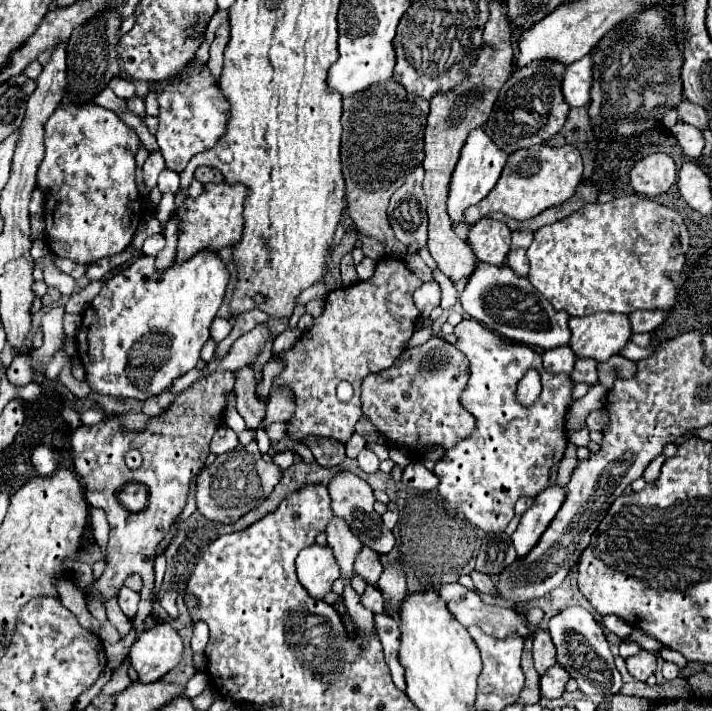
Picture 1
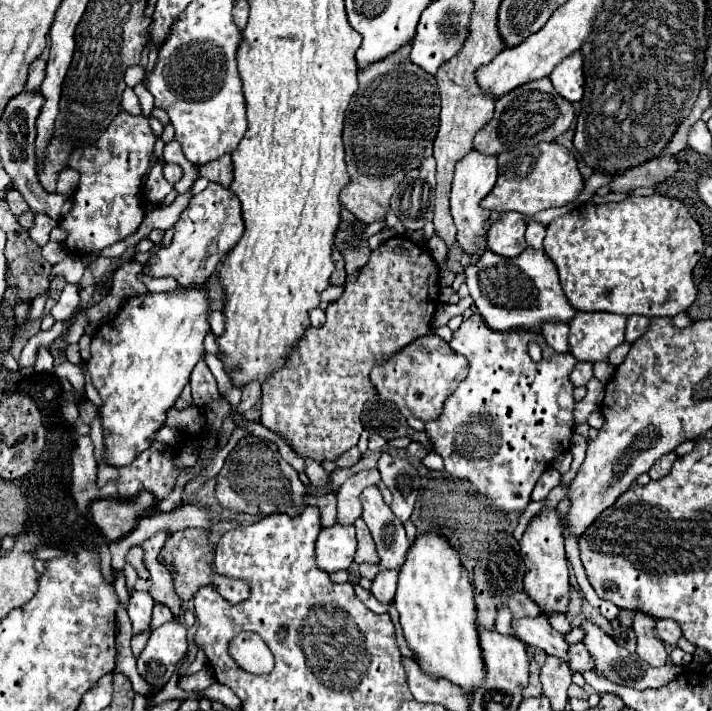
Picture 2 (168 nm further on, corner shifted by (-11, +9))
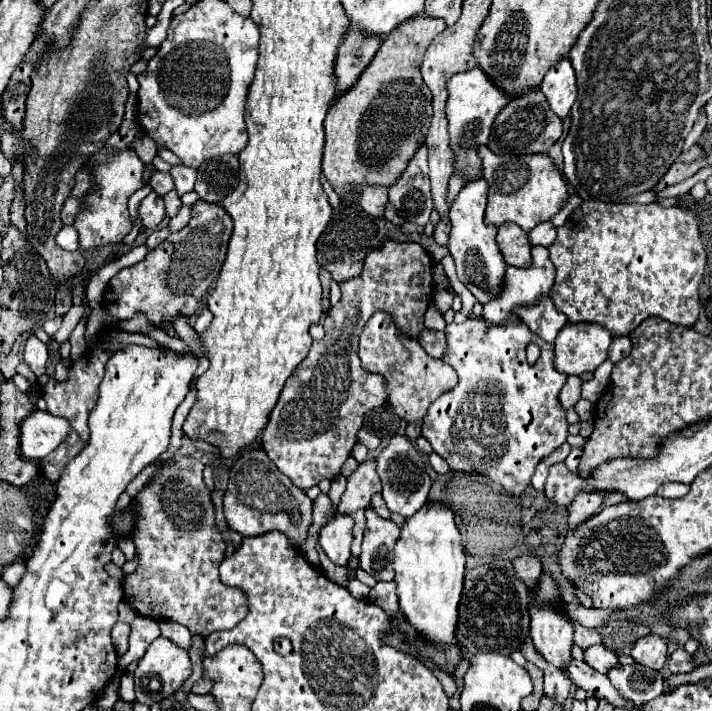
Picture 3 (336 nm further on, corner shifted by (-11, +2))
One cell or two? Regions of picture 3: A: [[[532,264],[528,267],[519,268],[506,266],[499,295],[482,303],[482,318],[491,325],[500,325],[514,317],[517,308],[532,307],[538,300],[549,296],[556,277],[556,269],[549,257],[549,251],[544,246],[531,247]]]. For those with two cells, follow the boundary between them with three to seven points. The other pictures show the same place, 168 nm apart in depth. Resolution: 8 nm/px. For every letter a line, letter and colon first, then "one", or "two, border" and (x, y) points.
A: one

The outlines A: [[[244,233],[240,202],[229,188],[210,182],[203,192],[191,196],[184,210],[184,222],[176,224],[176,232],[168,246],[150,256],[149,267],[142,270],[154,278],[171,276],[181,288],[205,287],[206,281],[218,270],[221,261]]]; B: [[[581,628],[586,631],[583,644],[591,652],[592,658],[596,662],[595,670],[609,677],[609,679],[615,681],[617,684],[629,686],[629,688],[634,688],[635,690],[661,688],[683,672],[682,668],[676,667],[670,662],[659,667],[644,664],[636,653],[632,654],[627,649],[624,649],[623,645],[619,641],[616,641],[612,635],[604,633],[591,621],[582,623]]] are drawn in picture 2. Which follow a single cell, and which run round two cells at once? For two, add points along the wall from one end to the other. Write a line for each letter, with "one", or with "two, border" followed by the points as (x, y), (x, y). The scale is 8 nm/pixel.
A: one
B: one

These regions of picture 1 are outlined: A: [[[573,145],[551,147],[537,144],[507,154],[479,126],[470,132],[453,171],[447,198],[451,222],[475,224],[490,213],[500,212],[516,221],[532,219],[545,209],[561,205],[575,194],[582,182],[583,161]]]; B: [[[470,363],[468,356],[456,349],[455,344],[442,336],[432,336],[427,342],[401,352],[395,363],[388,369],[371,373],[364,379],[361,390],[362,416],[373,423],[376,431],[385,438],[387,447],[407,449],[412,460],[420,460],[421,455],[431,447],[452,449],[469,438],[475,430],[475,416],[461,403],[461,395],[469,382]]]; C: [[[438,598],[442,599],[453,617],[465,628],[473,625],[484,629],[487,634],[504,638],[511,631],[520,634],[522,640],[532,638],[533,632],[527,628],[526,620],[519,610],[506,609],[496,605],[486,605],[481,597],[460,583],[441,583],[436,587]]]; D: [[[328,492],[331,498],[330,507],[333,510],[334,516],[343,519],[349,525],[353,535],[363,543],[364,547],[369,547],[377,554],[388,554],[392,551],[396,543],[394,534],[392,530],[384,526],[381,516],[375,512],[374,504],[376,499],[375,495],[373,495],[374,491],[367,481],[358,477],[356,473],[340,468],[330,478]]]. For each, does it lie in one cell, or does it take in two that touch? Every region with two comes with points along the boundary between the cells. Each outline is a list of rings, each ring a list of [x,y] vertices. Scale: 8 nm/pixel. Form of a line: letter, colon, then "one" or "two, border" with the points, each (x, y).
A: two, border (509, 154), (499, 178), (488, 194), (472, 204), (463, 213), (464, 221)
B: one
C: one
D: one

